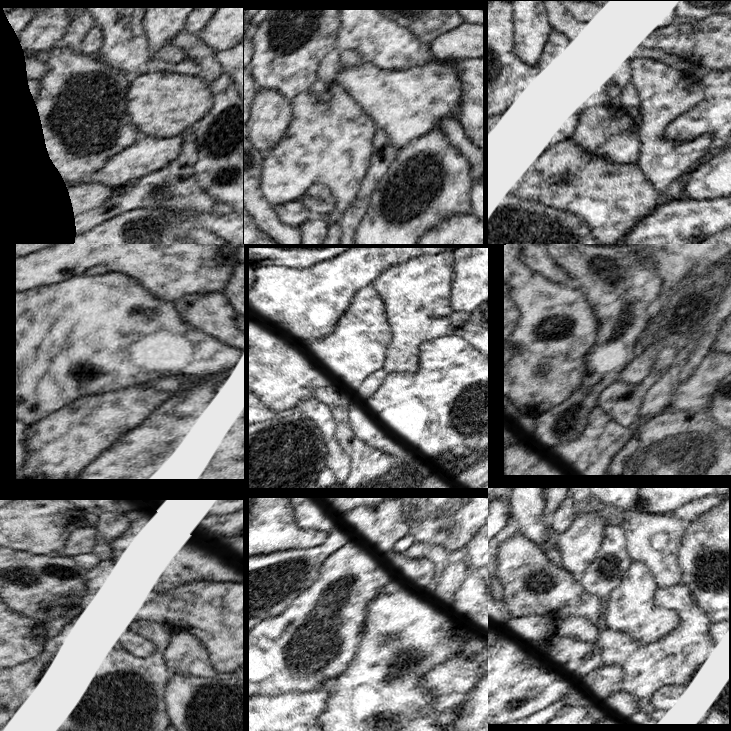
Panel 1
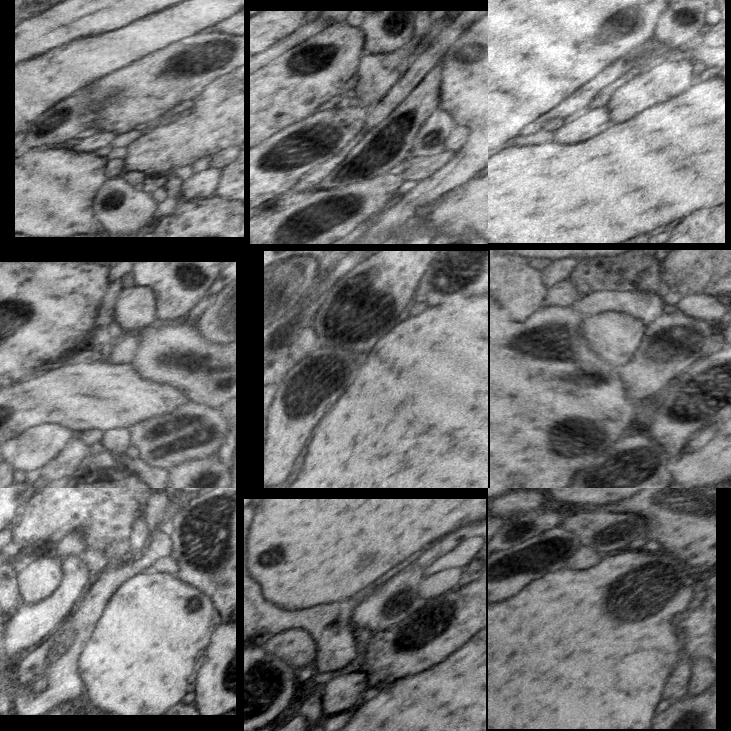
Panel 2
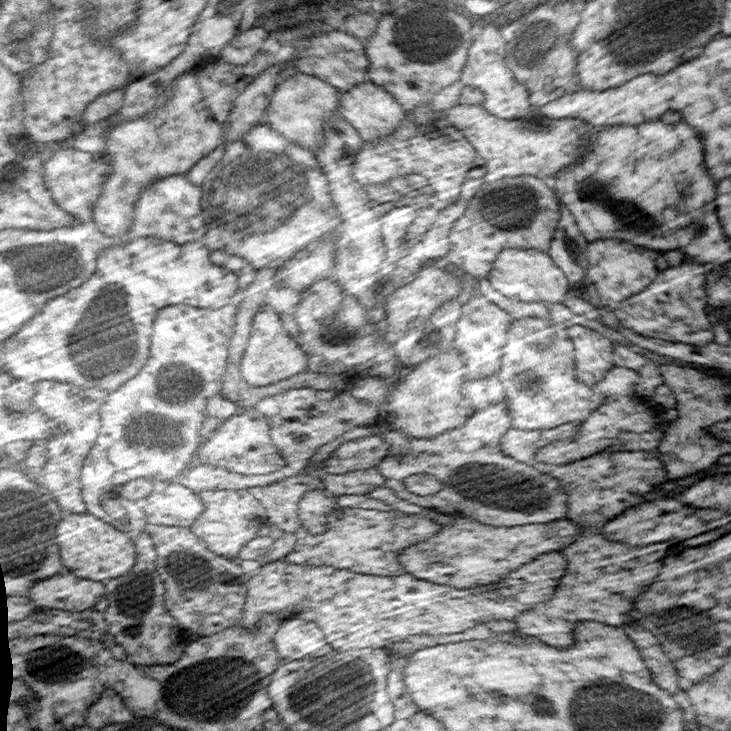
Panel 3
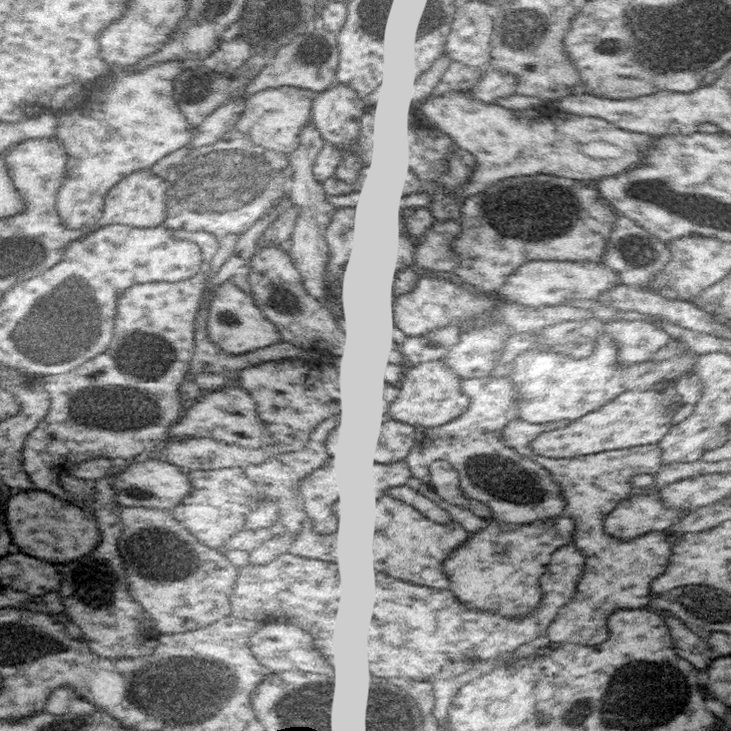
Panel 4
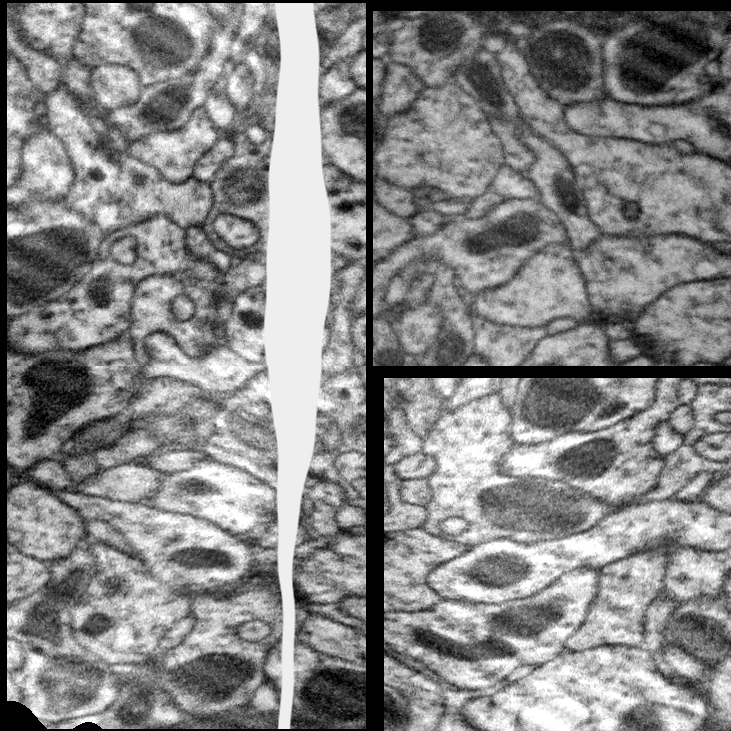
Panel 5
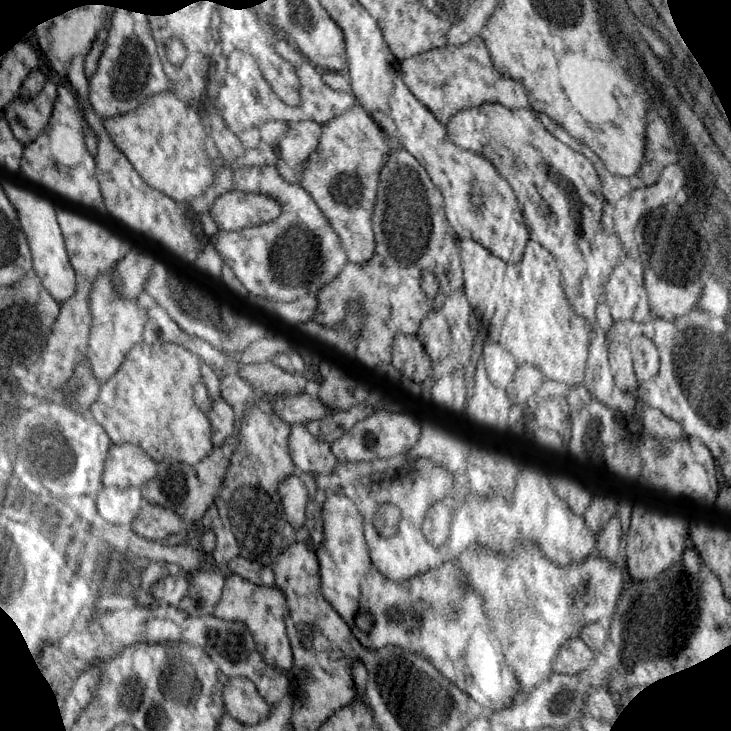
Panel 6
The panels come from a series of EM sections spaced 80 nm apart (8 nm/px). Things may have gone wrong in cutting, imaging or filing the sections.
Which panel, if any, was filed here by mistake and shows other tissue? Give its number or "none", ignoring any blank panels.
2

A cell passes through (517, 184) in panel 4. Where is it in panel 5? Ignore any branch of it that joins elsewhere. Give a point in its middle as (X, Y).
(483, 254)

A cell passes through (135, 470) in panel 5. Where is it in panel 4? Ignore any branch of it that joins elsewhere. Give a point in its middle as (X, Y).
(157, 484)

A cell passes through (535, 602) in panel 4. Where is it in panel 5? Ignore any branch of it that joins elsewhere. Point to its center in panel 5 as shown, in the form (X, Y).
(499, 571)

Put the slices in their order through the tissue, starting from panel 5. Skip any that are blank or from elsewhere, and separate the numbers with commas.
5, 6, 1, 3, 4

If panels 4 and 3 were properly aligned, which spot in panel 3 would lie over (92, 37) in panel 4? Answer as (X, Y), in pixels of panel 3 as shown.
(124, 48)

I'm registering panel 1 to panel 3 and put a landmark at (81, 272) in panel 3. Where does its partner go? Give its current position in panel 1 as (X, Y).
(302, 584)

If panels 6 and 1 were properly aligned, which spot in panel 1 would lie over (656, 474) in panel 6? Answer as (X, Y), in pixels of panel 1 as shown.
(11, 617)

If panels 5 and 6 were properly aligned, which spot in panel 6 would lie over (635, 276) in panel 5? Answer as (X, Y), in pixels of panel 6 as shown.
(151, 223)

